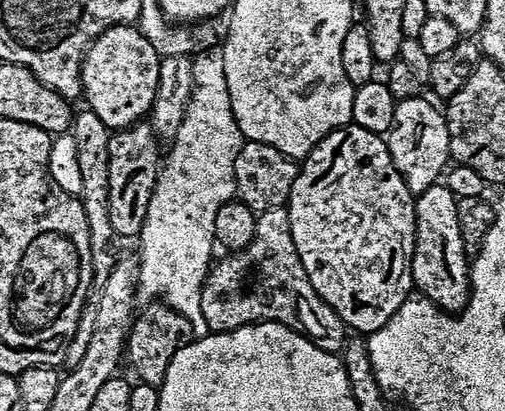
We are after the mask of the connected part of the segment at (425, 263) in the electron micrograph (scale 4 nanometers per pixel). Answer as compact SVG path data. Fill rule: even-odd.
M435 183L427 187L423 193L414 198L414 214L416 215L416 231L414 232L414 250L410 256L408 270L409 280L414 280L414 285L419 294L426 296L435 305L439 305L446 312L459 314L466 308L467 293L470 288L470 261L466 249L467 241L462 238L458 226L458 198L445 183Z

